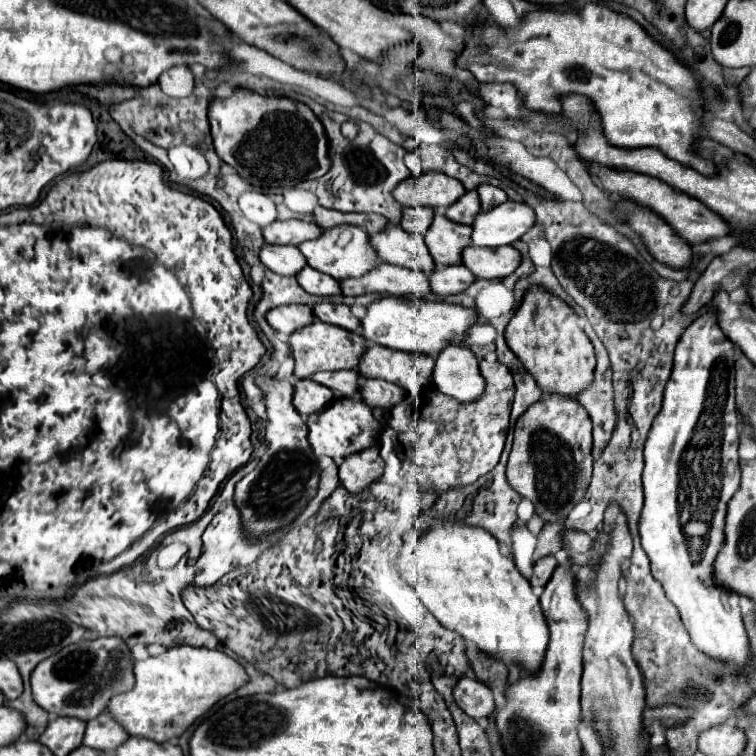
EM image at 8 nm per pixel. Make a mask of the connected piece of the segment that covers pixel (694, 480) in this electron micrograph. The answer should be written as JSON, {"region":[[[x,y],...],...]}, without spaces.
{"region":[[[708,308],[680,336],[674,352],[672,376],[664,390],[664,404],[644,444],[644,508],[640,520],[642,548],[646,550],[652,576],[662,582],[666,596],[676,604],[692,644],[710,658],[744,668],[750,662],[750,642],[740,614],[740,596],[712,582],[712,564],[724,536],[726,504],[738,490],[738,410],[734,402],[734,344],[718,326],[718,310]]]}

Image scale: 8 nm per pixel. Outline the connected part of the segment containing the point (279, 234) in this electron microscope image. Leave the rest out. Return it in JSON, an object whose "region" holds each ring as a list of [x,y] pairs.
{"region":[[[274,220],[262,228],[262,236],[268,244],[300,244],[310,238],[318,238],[322,230],[310,220]]]}

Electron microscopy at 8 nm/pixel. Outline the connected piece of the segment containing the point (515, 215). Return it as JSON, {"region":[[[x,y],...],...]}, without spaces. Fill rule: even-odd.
{"region":[[[506,200],[488,212],[478,212],[472,222],[474,246],[504,246],[516,242],[534,224],[534,212],[524,202]]]}

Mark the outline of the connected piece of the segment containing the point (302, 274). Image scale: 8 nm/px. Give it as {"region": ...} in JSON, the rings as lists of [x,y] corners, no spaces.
{"region":[[[304,266],[298,274],[296,274],[298,284],[308,292],[308,294],[316,294],[316,296],[332,296],[332,294],[340,294],[338,288],[338,280],[334,280],[332,276],[326,276],[310,266]]]}

